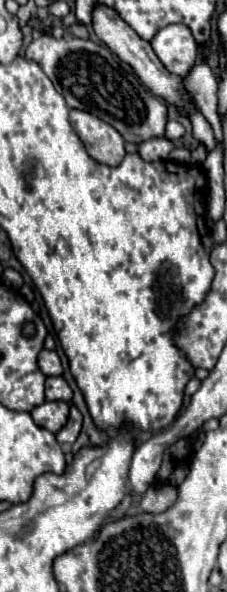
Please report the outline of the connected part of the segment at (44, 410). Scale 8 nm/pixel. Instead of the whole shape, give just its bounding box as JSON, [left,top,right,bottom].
[30,402,68,434]

